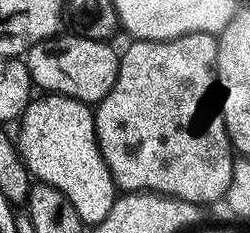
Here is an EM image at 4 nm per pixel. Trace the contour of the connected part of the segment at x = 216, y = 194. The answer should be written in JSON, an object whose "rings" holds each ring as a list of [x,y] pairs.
{"rings":[[[194,32],[193,34],[185,34],[184,36],[178,36],[172,40],[137,40],[132,39],[131,45],[127,49],[122,49],[119,57],[119,73],[117,74],[117,82],[113,82],[113,90],[109,90],[109,94],[105,94],[105,98],[99,101],[97,107],[94,109],[95,113],[95,133],[97,134],[97,142],[99,143],[99,149],[101,154],[105,158],[105,162],[109,166],[111,176],[115,179],[116,189],[120,193],[124,192],[158,192],[161,196],[172,196],[173,198],[181,198],[185,202],[193,202],[200,206],[208,206],[214,200],[217,202],[222,201],[226,194],[226,190],[229,188],[230,175],[233,174],[233,149],[231,147],[231,139],[227,137],[227,127],[223,121],[223,113],[217,107],[217,69],[215,63],[217,62],[217,54],[219,53],[219,42],[218,39],[210,32]]]}

